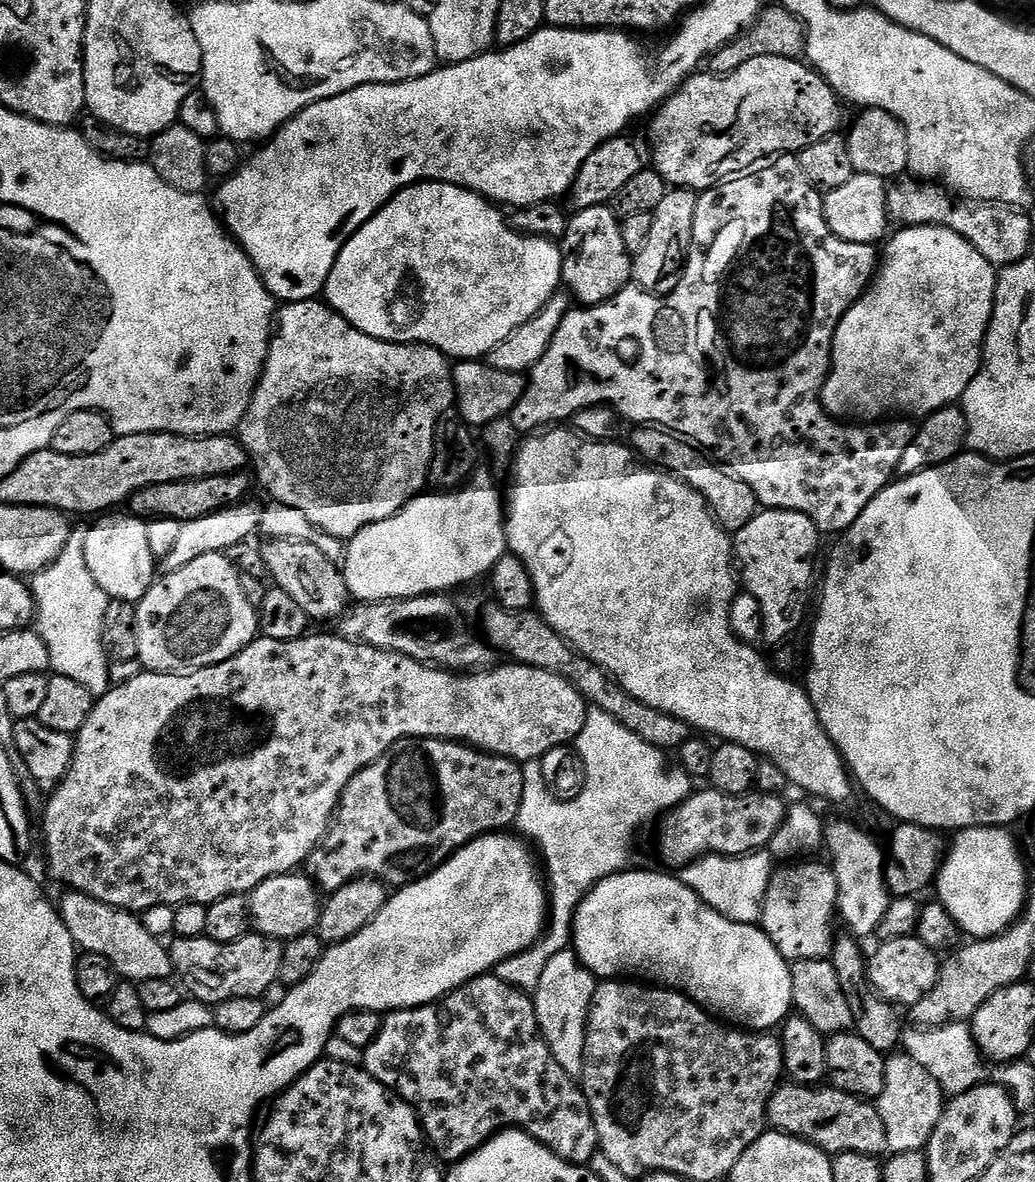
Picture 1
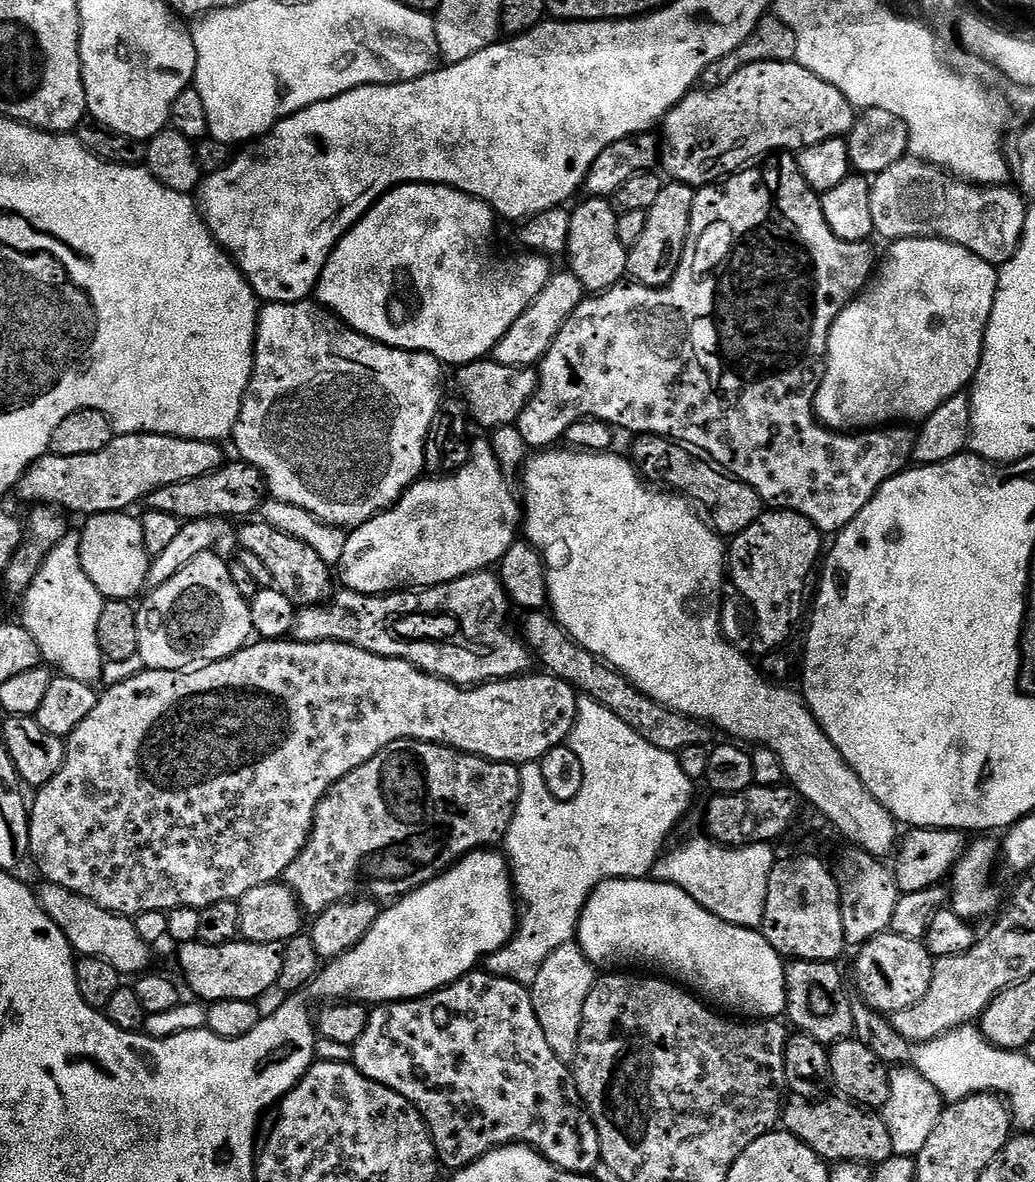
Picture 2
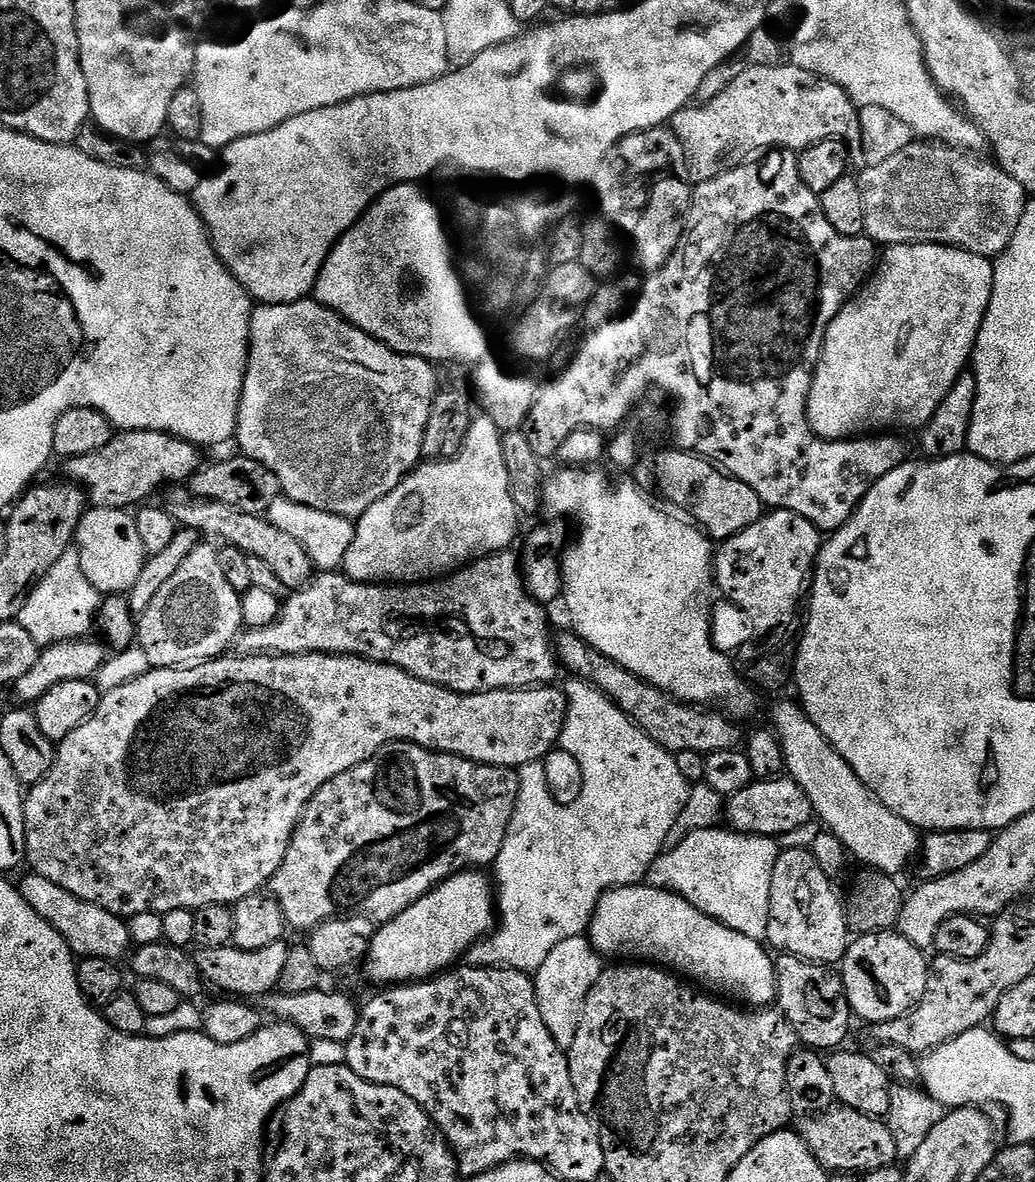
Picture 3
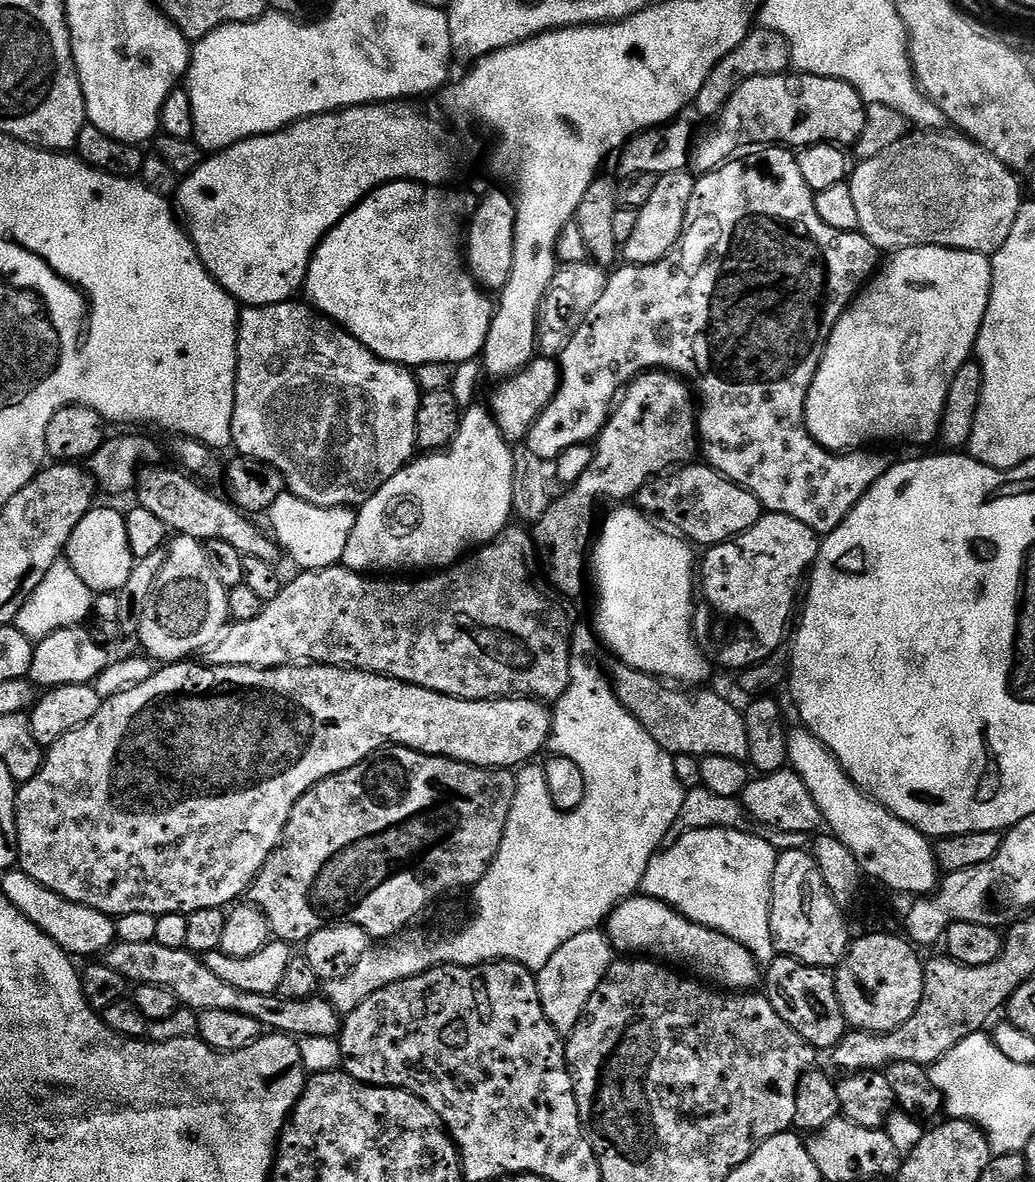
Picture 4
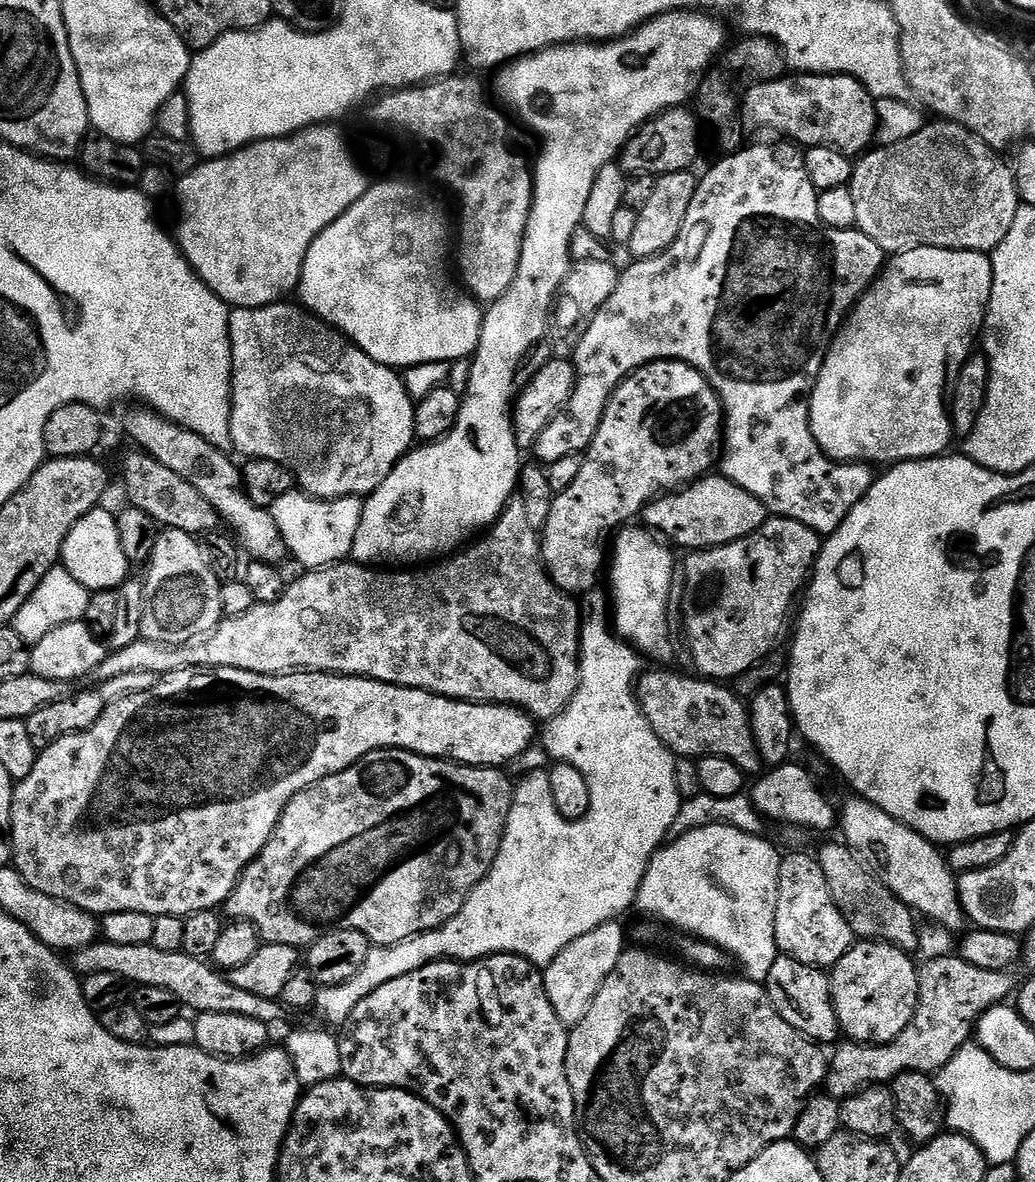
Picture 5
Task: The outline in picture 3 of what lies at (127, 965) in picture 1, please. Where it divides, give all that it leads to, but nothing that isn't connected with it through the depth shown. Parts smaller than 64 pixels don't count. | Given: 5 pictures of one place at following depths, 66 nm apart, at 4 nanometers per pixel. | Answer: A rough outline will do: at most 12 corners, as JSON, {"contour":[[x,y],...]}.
{"contour":[[50,878],[18,884],[77,957],[120,962],[132,939],[115,916]]}

